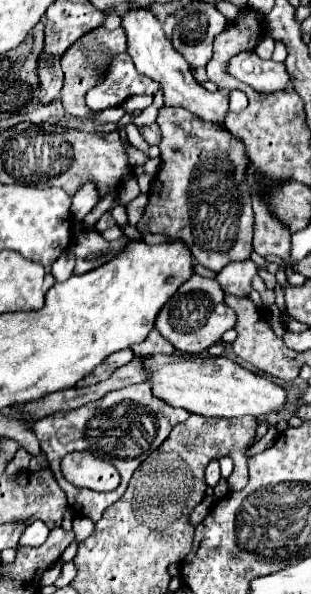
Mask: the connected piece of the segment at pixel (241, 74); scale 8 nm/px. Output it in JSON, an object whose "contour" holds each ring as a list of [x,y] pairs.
{"contour":[[[245,51],[231,57],[227,65],[227,73],[261,93],[281,91],[287,89],[289,85],[289,75],[283,63],[275,63],[271,59],[265,61],[257,57],[253,51]]]}

